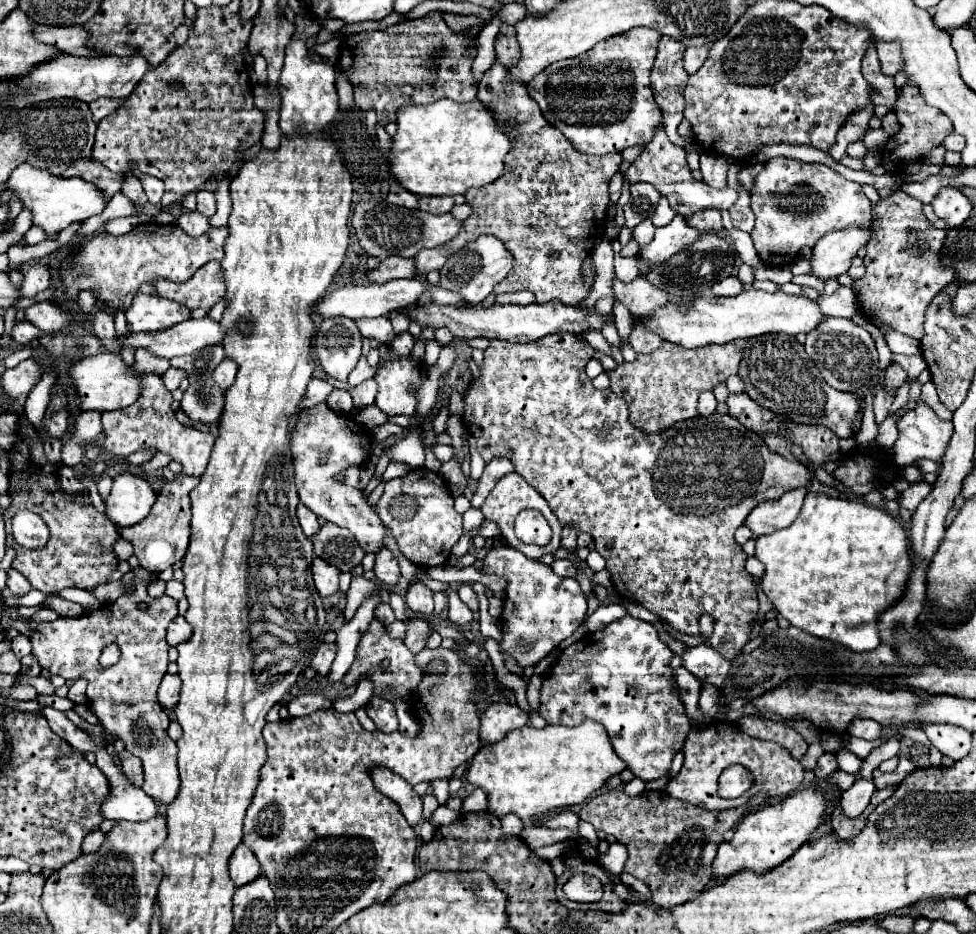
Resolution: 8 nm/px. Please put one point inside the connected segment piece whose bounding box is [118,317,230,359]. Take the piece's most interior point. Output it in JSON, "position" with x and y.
{"position":[195,334]}

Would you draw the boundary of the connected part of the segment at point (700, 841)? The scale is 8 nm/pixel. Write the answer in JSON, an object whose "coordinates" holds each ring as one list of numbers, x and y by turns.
{"coordinates":[[612,789,590,799,582,807,580,819,614,835,616,841,626,845,628,859,624,871,652,889,652,903,662,909,672,909,692,901,712,885,710,865,716,857,718,845,724,841,722,833,734,829,742,815,764,805,768,799,768,793,756,793,742,807,708,811,698,805,686,805,686,801,678,801,666,791,644,791,636,797,628,797,622,789]]}

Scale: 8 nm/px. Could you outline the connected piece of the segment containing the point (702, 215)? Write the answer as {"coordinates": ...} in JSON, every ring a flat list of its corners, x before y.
{"coordinates":[[704,209,698,213,692,213,686,217,688,225,694,227,700,233,712,233,712,231,722,231,722,215,718,209]]}

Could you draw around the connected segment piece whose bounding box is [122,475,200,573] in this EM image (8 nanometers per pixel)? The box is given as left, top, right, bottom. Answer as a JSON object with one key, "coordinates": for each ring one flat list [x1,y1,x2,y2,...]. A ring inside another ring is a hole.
{"coordinates":[[176,475,174,481,166,481,158,491,158,499,150,515,138,525,126,527,122,531,122,537,134,545,134,555,138,557,142,569,150,573,160,573,172,567,176,561,184,559,190,539,190,491,198,483,200,483,198,477,184,477,184,475]]}

